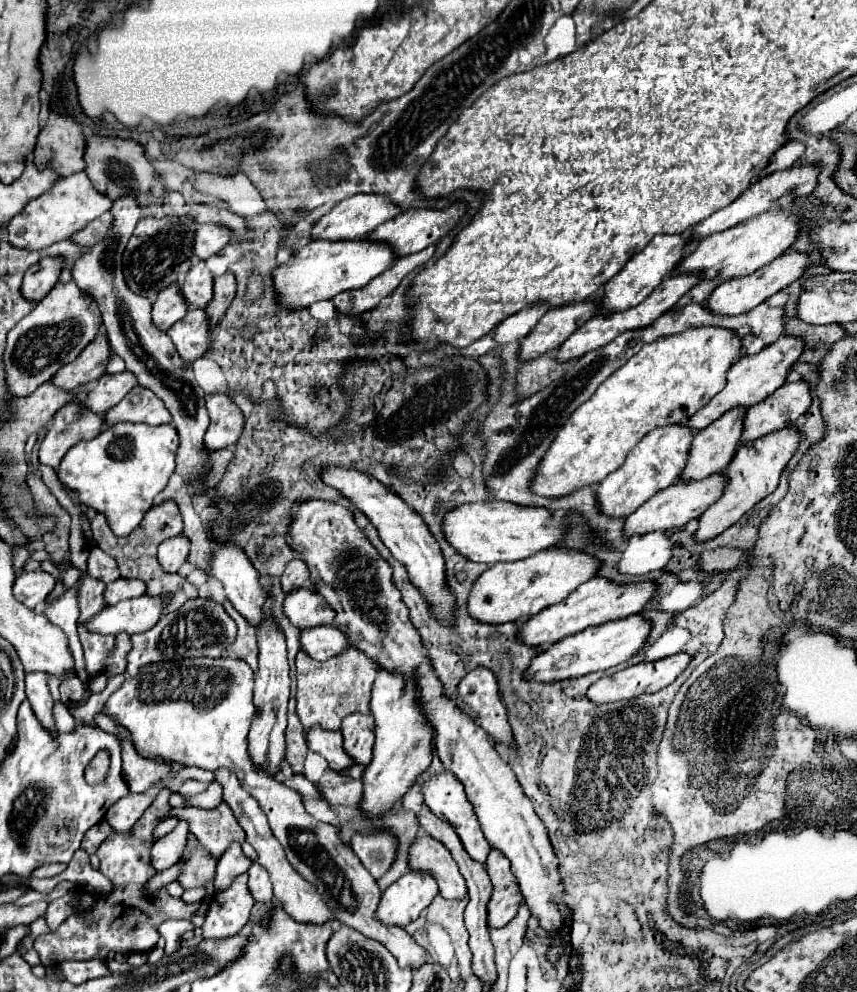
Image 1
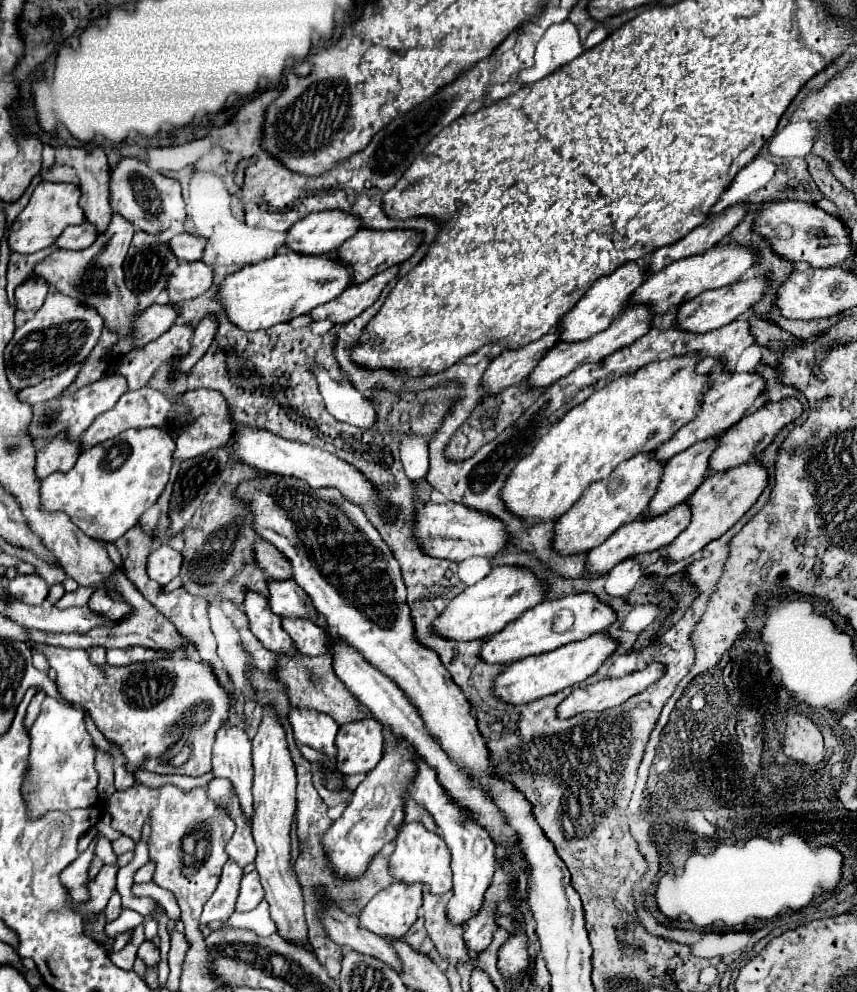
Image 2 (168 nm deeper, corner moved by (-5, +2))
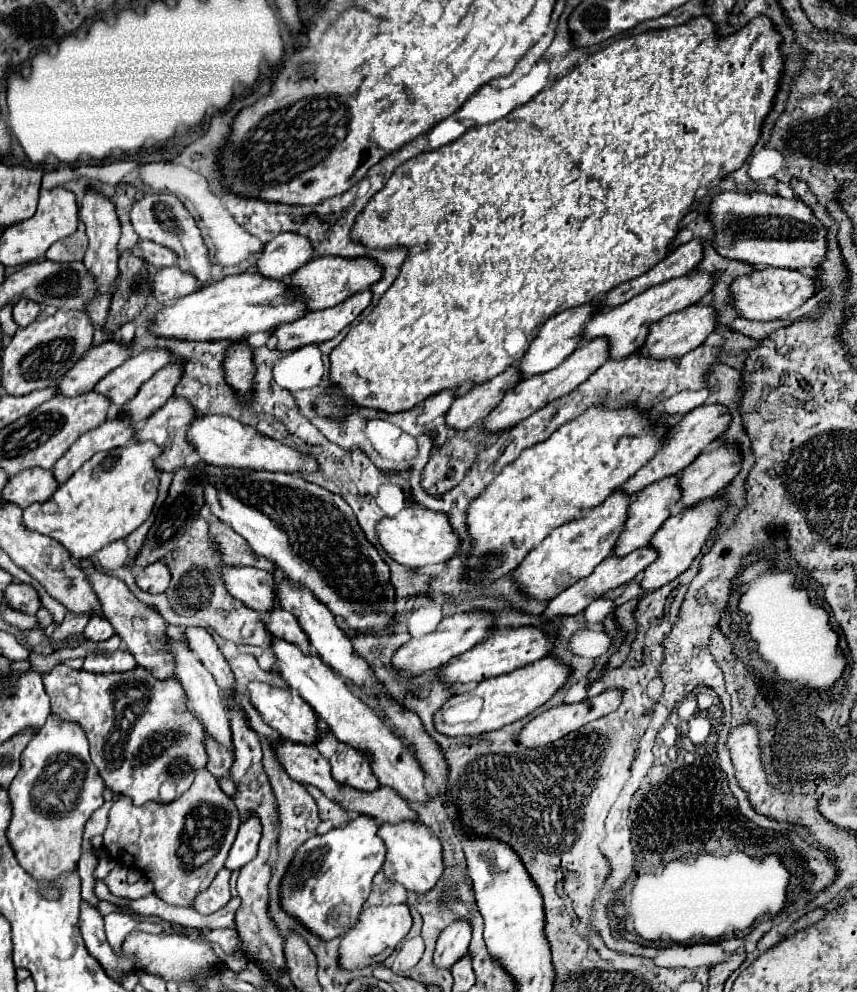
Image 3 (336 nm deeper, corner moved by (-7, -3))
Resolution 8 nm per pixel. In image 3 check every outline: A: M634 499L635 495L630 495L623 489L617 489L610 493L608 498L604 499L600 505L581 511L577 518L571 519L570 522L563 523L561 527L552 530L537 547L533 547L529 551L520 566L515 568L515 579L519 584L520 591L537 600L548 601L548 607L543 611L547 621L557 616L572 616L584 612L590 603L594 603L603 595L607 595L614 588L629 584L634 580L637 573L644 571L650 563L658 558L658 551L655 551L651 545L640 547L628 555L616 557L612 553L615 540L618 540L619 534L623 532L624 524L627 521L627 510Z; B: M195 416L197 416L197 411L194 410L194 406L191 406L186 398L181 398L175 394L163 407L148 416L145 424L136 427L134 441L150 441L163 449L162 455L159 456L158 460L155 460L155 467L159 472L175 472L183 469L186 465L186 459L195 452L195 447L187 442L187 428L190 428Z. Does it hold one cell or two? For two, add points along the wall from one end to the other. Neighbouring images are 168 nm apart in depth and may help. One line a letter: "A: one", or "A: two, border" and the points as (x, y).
A: two, border (612, 553), (606, 556), (587, 575), (570, 584), (548, 601)
B: one

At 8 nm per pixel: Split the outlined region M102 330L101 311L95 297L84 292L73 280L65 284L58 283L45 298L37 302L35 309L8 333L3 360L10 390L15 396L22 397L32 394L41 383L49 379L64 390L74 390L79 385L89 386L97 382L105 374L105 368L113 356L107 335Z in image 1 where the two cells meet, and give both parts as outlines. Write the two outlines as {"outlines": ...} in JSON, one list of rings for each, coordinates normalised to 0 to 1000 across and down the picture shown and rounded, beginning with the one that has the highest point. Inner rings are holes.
{"outlines":[[[[85,282],[76,286],[68,285],[53,300],[43,304],[41,311],[9,336],[4,363],[12,393],[18,399],[37,397],[48,386],[62,382],[75,367],[86,365],[97,351],[100,351],[119,333],[118,314],[111,299],[104,297],[104,294],[98,294]]],[[[123,335],[113,336],[111,342],[82,367],[67,374],[61,386],[75,393],[86,393],[92,388],[113,385],[123,377],[123,371],[132,359],[130,348]]]]}

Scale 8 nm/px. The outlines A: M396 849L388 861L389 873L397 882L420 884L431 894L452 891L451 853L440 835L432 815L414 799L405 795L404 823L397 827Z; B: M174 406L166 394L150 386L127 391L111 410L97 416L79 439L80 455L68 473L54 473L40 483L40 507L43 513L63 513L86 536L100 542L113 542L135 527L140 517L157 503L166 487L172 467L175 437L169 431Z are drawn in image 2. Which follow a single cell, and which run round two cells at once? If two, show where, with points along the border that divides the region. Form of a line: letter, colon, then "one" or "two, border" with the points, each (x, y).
A: two, border (404, 823), (419, 821), (429, 830), (439, 834)
B: two, border (167, 427), (151, 426), (126, 429), (105, 441), (81, 451)

